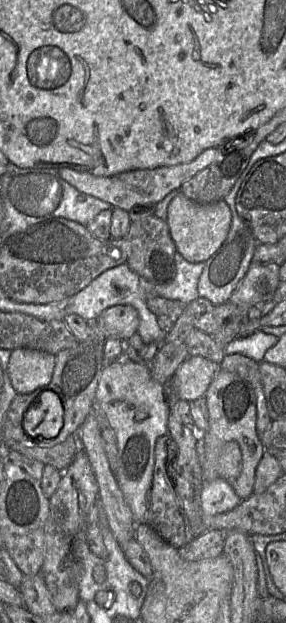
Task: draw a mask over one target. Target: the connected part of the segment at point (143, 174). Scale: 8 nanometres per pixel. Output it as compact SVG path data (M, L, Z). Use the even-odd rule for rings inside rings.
M217 147L206 149L189 163L154 169L132 170L114 176L94 176L70 168L58 169L58 173L78 191L108 202L114 208L130 211L135 206L156 205L172 191L180 190L186 181L212 164L217 156L217 150Z

